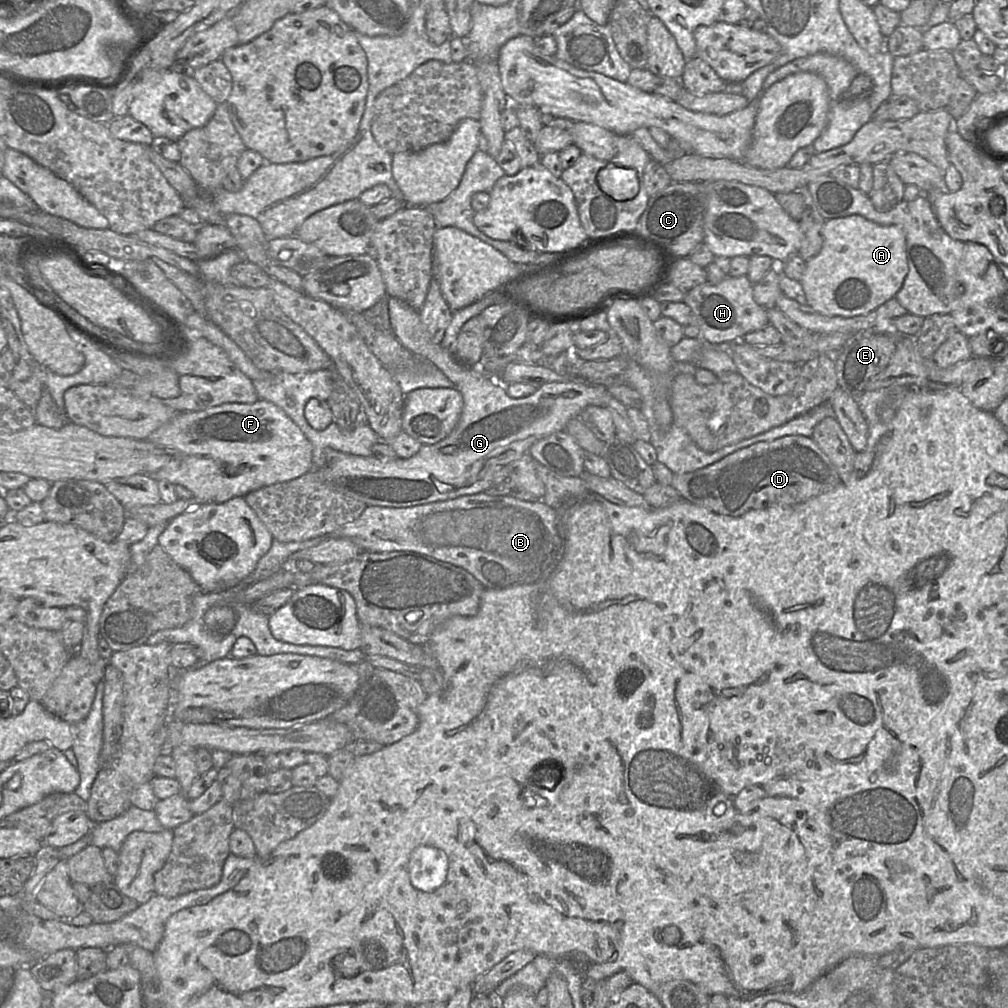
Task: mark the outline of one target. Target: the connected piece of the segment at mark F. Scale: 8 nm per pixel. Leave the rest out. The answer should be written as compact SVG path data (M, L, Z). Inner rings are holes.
M258 399L256 402L249 404L230 402L201 411L177 413L167 423L152 432L147 440L156 446L162 446L166 450L172 450L179 453L179 456L176 456L166 467L148 475L152 476L156 481L167 480L174 485L180 484L184 486L191 491L193 498L200 500L202 503L222 503L233 497L244 497L246 494L256 489L275 483L286 482L313 470L312 445L306 435L280 407L262 399Z

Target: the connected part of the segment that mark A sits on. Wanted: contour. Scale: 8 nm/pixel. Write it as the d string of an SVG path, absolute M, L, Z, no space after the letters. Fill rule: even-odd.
M861 215L826 220L820 252L806 262L800 280L807 304L825 316L868 314L901 289L908 274L906 235L899 225L880 225Z

